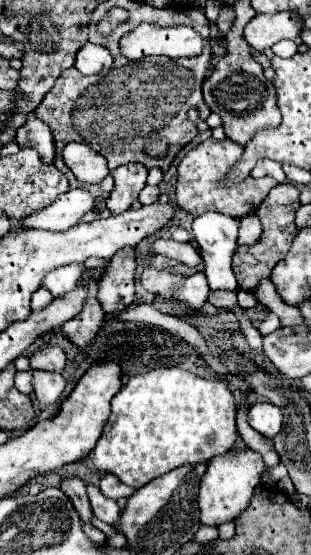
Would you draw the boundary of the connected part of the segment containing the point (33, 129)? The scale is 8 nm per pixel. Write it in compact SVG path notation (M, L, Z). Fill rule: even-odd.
M30 113L28 121L18 129L16 143L20 147L34 147L34 149L38 149L40 159L44 161L44 164L50 164L54 161L56 147L54 147L52 131L48 129L48 123L42 123L34 113Z

